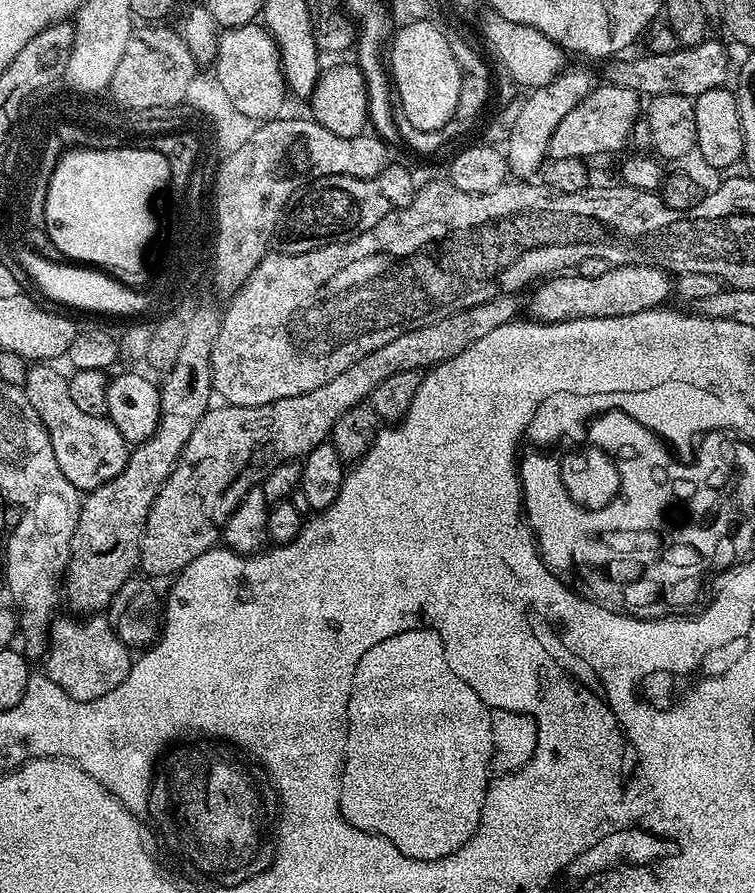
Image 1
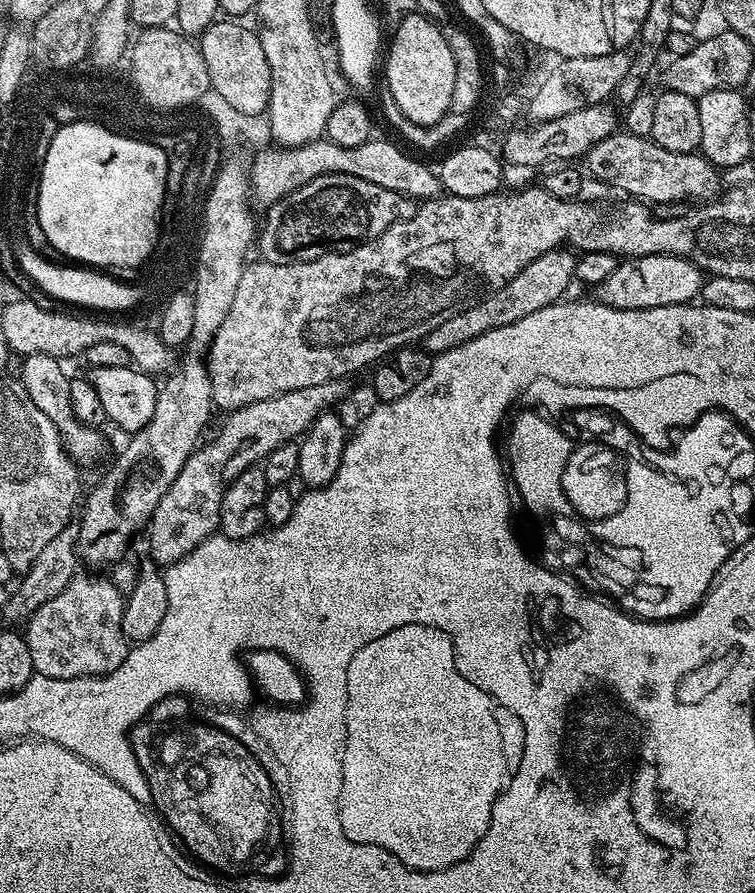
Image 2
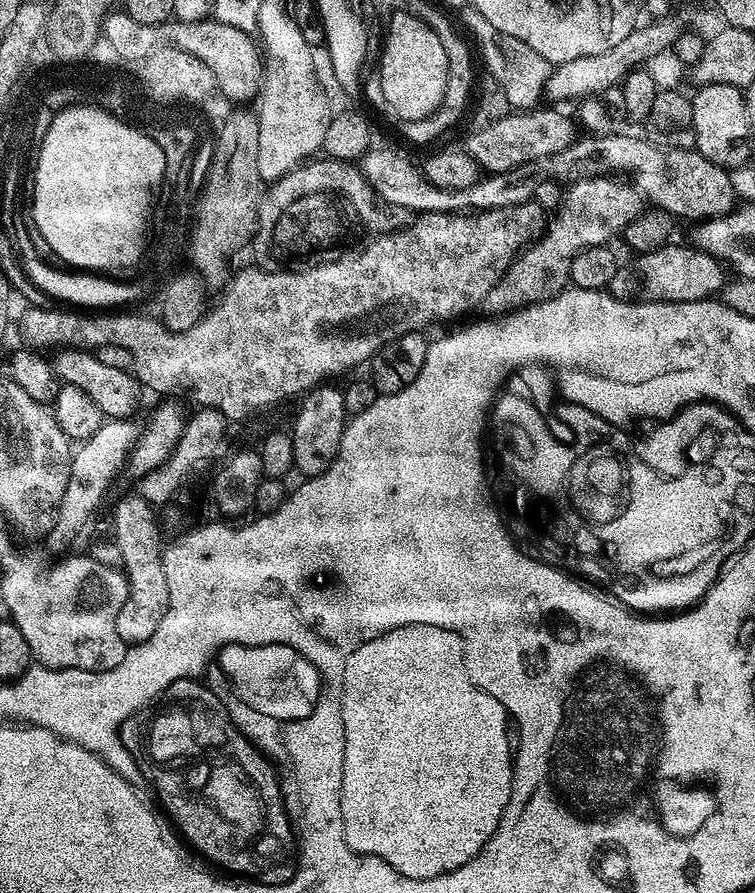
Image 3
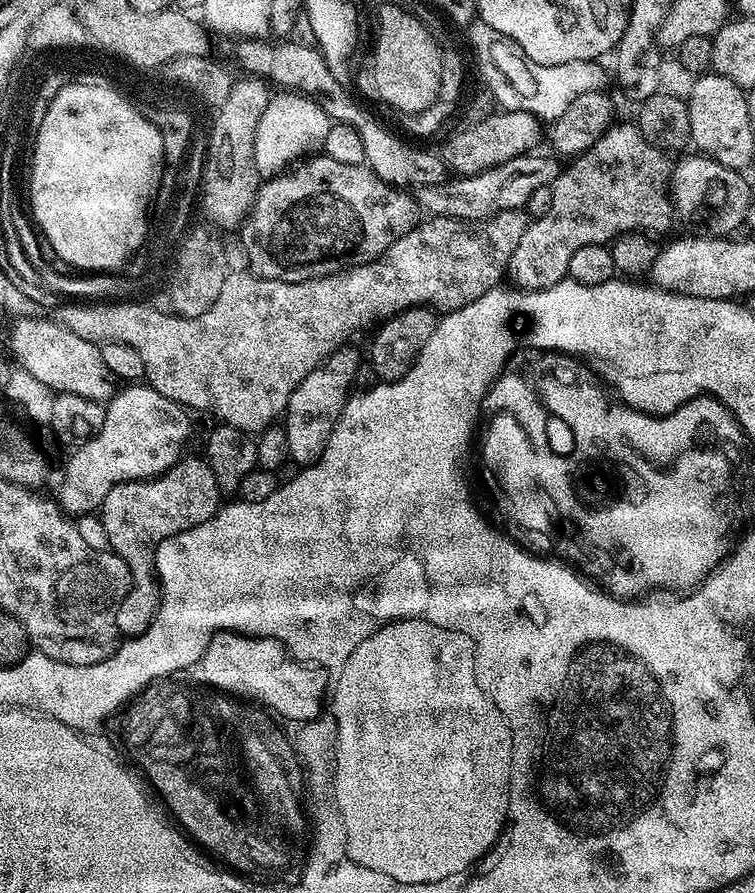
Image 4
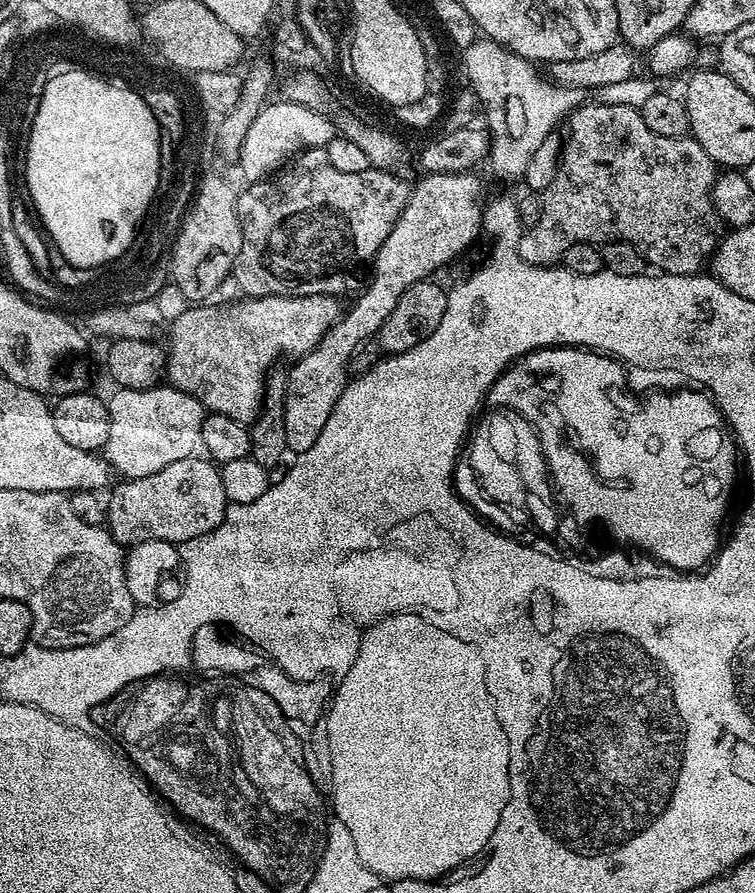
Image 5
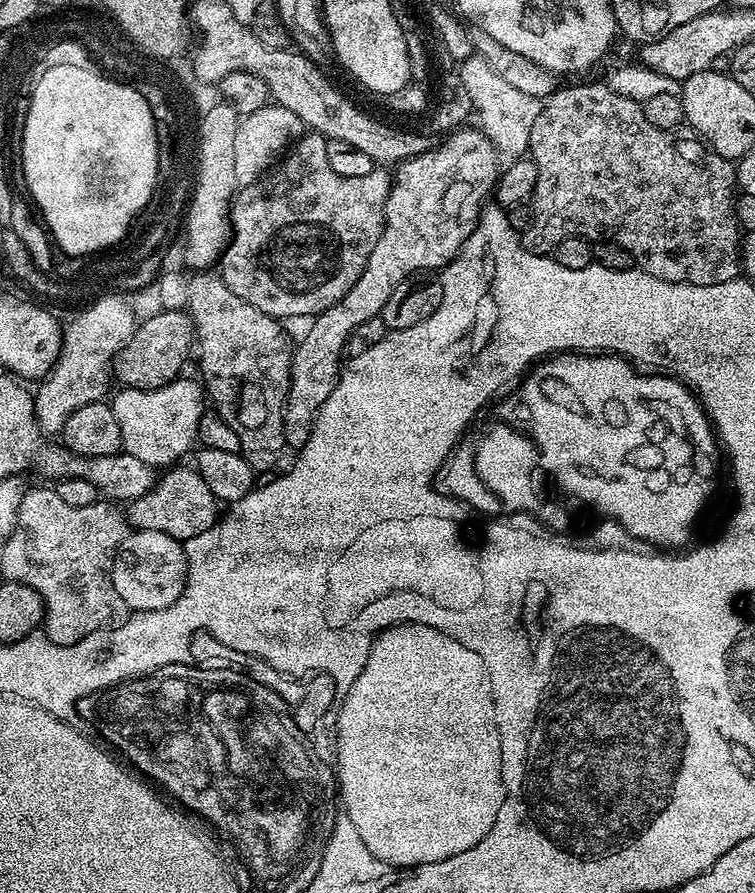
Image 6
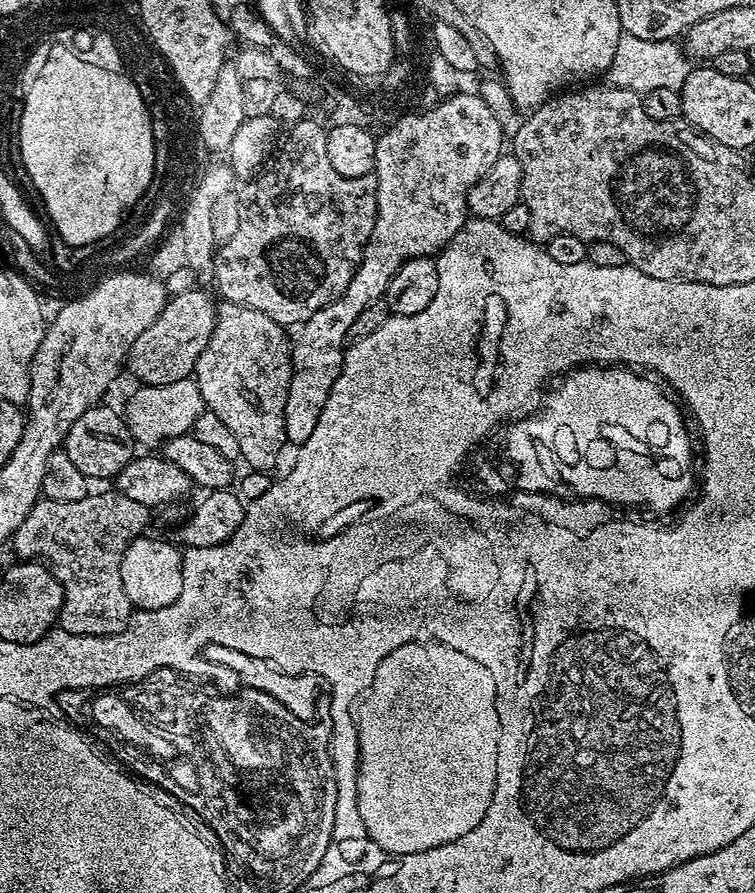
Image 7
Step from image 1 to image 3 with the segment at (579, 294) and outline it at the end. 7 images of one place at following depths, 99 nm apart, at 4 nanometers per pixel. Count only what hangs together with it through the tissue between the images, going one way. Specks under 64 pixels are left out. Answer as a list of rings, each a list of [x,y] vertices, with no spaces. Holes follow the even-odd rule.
[[[683,243],[670,244],[667,248],[658,249],[656,252],[641,255],[632,265],[622,266],[614,274],[614,282],[610,285],[612,295],[620,300],[665,300],[666,302],[694,302],[695,300],[707,300],[723,293],[726,285],[724,278],[725,265],[709,252],[699,246],[684,248]]]

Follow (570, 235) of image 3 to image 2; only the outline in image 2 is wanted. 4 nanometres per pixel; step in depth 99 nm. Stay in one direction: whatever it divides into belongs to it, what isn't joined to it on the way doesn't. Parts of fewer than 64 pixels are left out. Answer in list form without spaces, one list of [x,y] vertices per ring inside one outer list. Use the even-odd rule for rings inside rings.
[[[563,247],[542,254],[542,258],[534,258],[534,262],[525,266],[509,284],[502,286],[502,290],[490,294],[482,303],[454,314],[454,318],[446,318],[442,326],[434,326],[434,330],[430,330],[426,337],[427,351],[432,354],[449,352],[466,342],[474,342],[474,338],[482,338],[482,334],[490,330],[510,326],[518,322],[518,318],[526,318],[526,314],[534,314],[546,306],[557,303],[563,297],[560,295],[567,290],[568,283],[573,283],[576,261],[577,257]]]

